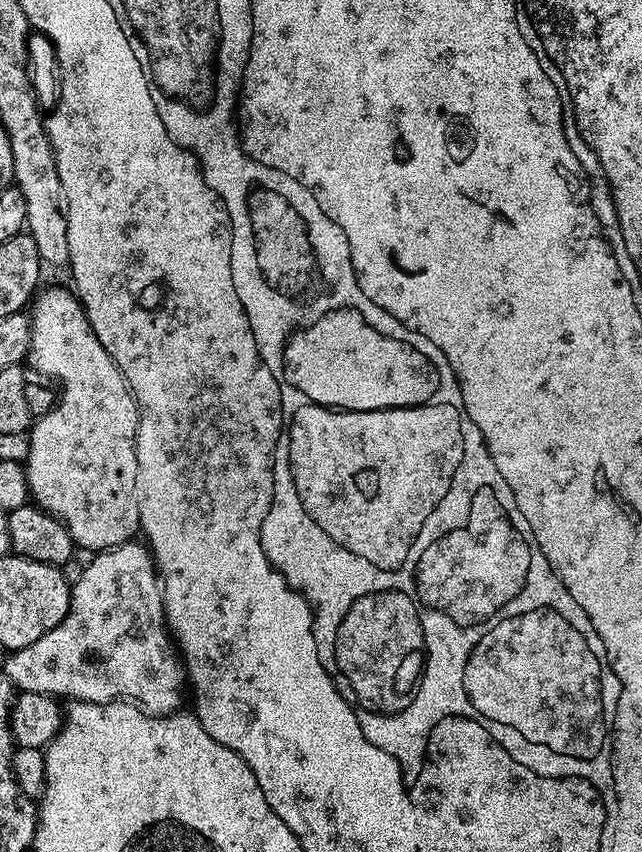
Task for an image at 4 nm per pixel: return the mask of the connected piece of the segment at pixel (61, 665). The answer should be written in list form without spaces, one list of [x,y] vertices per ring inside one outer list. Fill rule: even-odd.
[[[129,542],[127,544],[119,544],[113,548],[105,548],[97,551],[92,561],[87,561],[82,570],[82,578],[78,578],[78,582],[71,585],[72,597],[70,598],[70,606],[66,618],[62,618],[62,622],[58,622],[58,626],[54,626],[54,630],[50,630],[46,634],[42,634],[42,638],[38,638],[38,642],[30,642],[30,646],[15,649],[2,664],[2,671],[8,675],[9,682],[12,683],[13,689],[20,692],[33,692],[34,694],[46,694],[47,696],[55,696],[57,698],[65,698],[69,701],[85,700],[86,702],[94,702],[95,704],[108,704],[112,700],[127,700],[135,702],[143,711],[150,716],[171,716],[172,713],[181,711],[183,702],[186,700],[186,673],[184,670],[183,659],[178,655],[177,645],[174,643],[168,631],[168,617],[164,614],[164,589],[160,579],[160,573],[156,570],[156,561],[152,558],[152,553],[147,543]]]

